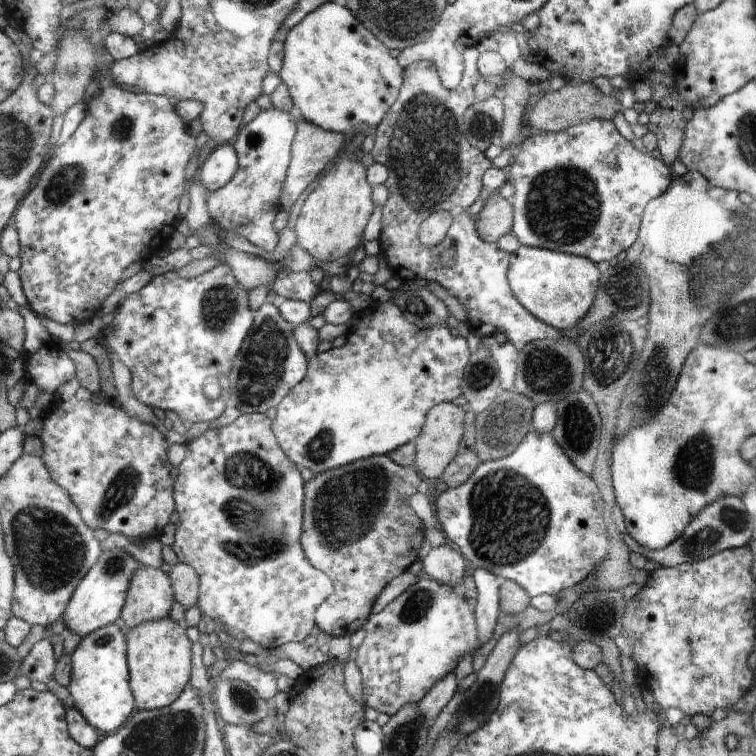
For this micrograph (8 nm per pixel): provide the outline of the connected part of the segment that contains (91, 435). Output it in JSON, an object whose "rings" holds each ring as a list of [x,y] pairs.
{"rings":[[[94,398],[69,401],[53,400],[45,415],[43,433],[43,459],[49,466],[54,480],[61,484],[82,508],[86,522],[93,528],[104,528],[111,533],[118,533],[128,538],[158,538],[172,512],[172,478],[166,438],[150,423],[142,422],[130,416],[122,407],[111,402],[95,402]]]}

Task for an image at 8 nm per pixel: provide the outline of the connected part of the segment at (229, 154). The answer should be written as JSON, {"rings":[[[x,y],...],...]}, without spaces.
{"rings":[[[233,143],[220,144],[198,170],[197,177],[210,192],[218,191],[239,170],[239,154]]]}

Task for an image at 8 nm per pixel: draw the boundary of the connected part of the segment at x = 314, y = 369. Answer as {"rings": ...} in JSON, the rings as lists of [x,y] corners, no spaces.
{"rings":[[[382,290],[376,296],[375,303],[364,311],[365,315],[362,318],[360,329],[347,332],[347,341],[343,346],[332,347],[328,351],[316,353],[314,356],[309,357],[304,380],[294,386],[276,406],[277,412],[273,422],[273,431],[277,435],[281,448],[288,454],[289,459],[294,461],[294,464],[302,466],[302,468],[308,468],[316,474],[322,473],[328,468],[336,468],[336,466],[342,466],[342,464],[352,463],[358,459],[365,459],[374,455],[387,455],[406,443],[416,442],[426,427],[426,420],[430,410],[436,407],[438,403],[451,403],[456,396],[460,396],[463,370],[468,364],[468,356],[470,356],[466,340],[460,335],[452,336],[452,332],[444,326],[444,323],[430,328],[420,328],[407,321],[393,300],[393,293],[385,293]]]}

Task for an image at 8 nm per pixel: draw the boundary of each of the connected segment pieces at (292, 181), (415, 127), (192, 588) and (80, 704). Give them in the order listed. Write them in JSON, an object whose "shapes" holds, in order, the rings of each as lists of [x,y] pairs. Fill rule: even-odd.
{"shapes":[[[[299,114],[297,122],[297,134],[292,146],[292,164],[290,164],[288,176],[284,182],[282,200],[285,206],[283,210],[288,212],[290,208],[294,206],[294,202],[302,196],[302,192],[304,192],[312,182],[317,180],[317,176],[328,168],[328,165],[331,165],[336,158],[342,155],[341,151],[344,146],[344,135],[342,133],[318,128],[317,125],[301,118]]],[[[467,46],[462,52],[464,72],[460,78],[459,86],[450,89],[442,82],[437,68],[429,62],[418,62],[409,64],[403,70],[403,83],[398,96],[394,101],[390,112],[382,120],[382,123],[376,128],[376,138],[371,150],[374,162],[384,164],[388,169],[388,178],[384,185],[388,188],[390,194],[386,203],[381,207],[382,234],[380,241],[381,254],[386,257],[388,266],[394,276],[400,280],[412,282],[414,280],[428,280],[438,282],[446,288],[450,296],[458,298],[464,310],[466,310],[466,324],[470,332],[474,332],[483,338],[484,335],[496,335],[498,332],[504,332],[508,340],[514,346],[521,350],[529,343],[540,339],[557,339],[566,337],[560,334],[558,329],[552,325],[546,324],[533,313],[530,313],[521,301],[517,299],[513,290],[508,288],[509,280],[506,280],[506,270],[508,260],[511,254],[504,252],[496,243],[482,242],[476,234],[474,220],[468,214],[468,208],[474,204],[478,194],[482,191],[482,174],[492,166],[490,159],[484,156],[481,149],[476,150],[473,144],[466,142],[466,136],[458,130],[458,122],[461,122],[466,109],[475,102],[475,87],[482,78],[477,68],[477,60],[480,52],[475,46]],[[436,211],[451,212],[453,218],[451,227],[446,233],[445,240],[433,249],[426,248],[420,239],[420,228],[425,217],[430,216]],[[446,247],[454,248],[454,264],[446,266],[440,260],[442,250]]],[[[178,563],[171,566],[170,576],[173,581],[176,600],[186,610],[197,606],[199,601],[199,576],[196,571],[187,564]]],[[[112,623],[84,637],[73,654],[74,678],[70,690],[76,706],[88,722],[108,736],[121,730],[127,720],[139,711],[131,688],[129,636],[118,624]]]]}

